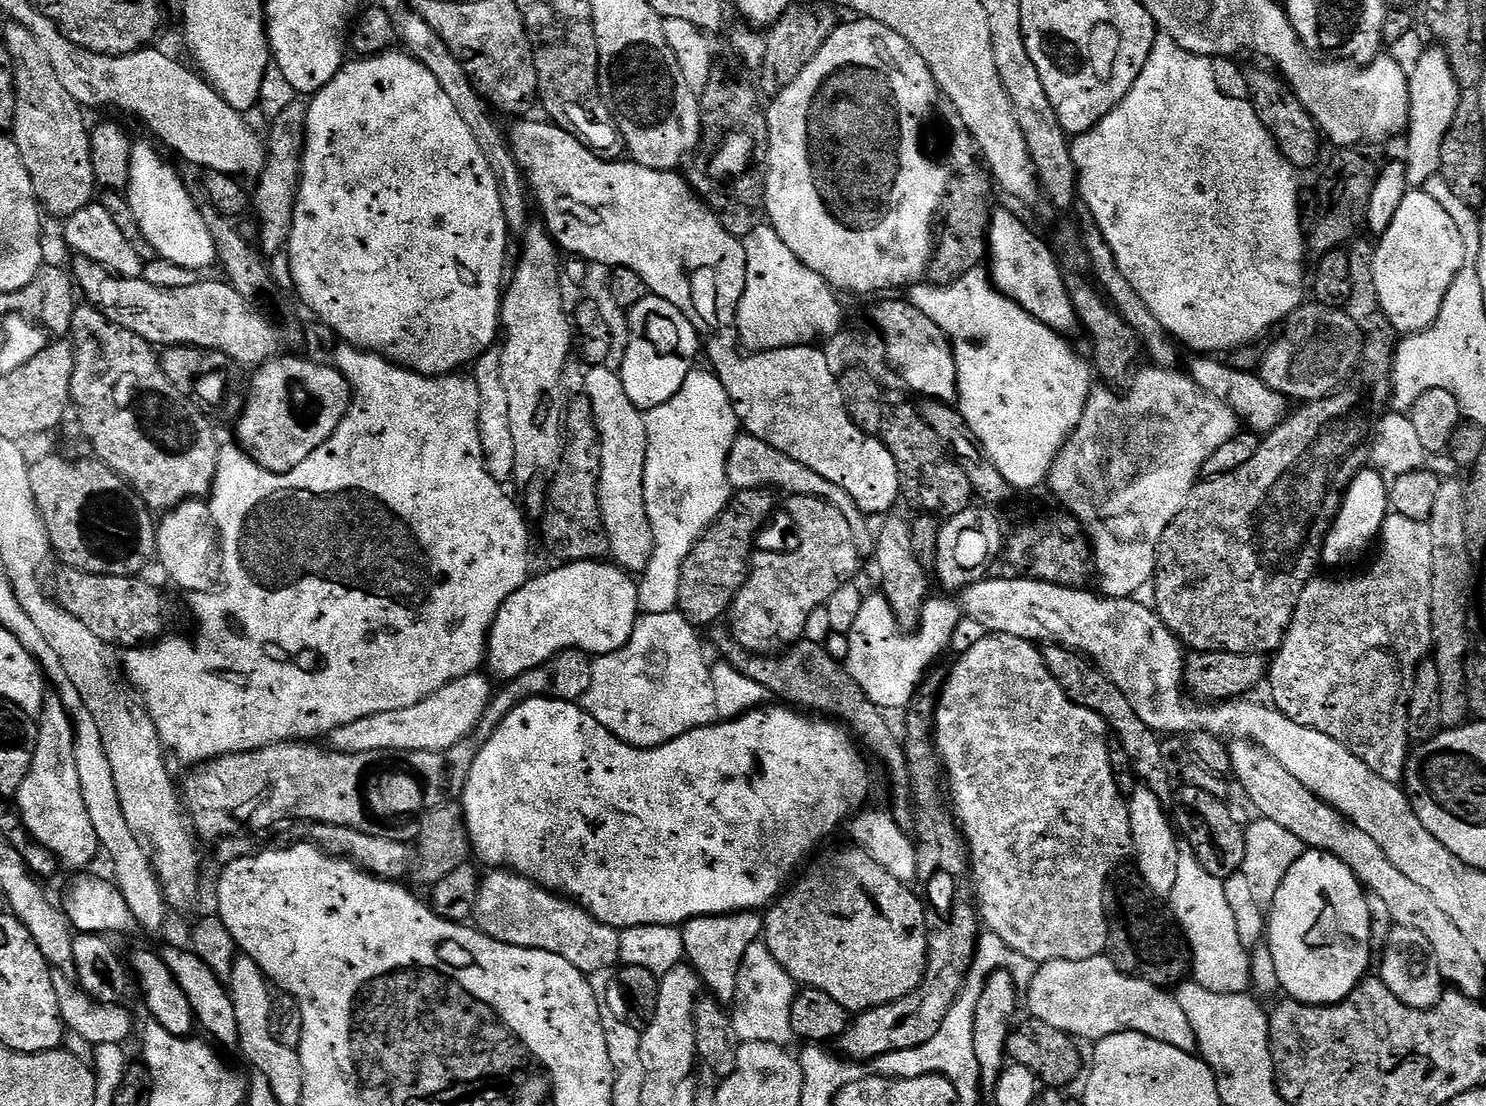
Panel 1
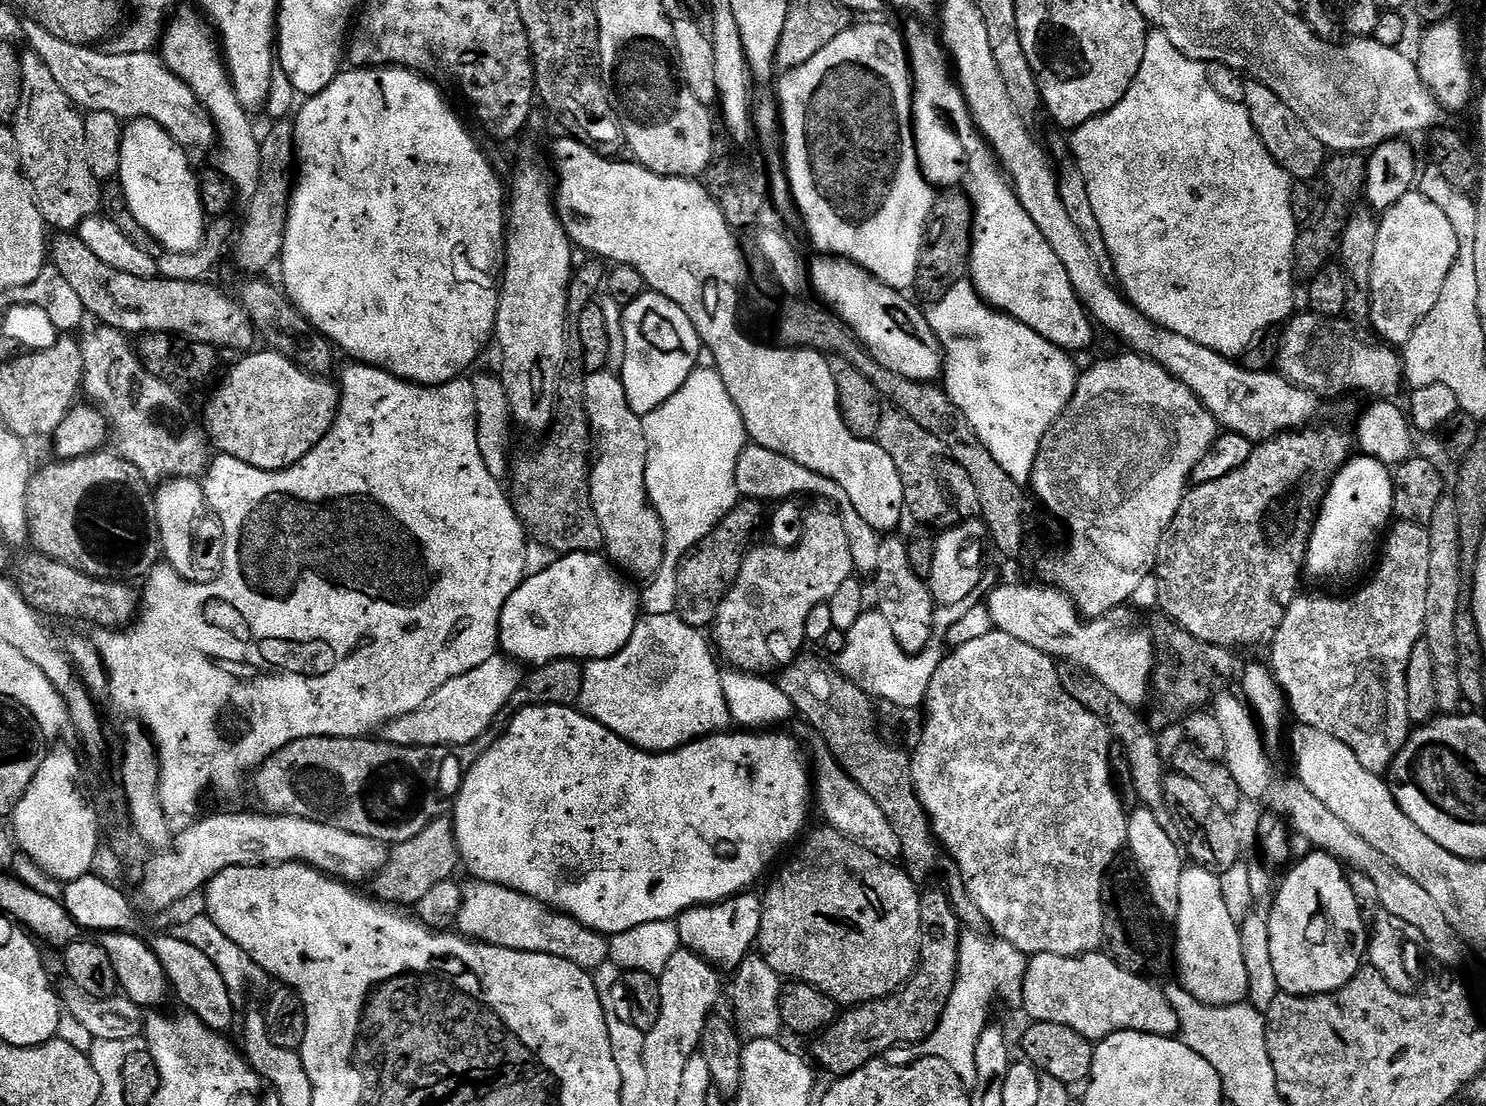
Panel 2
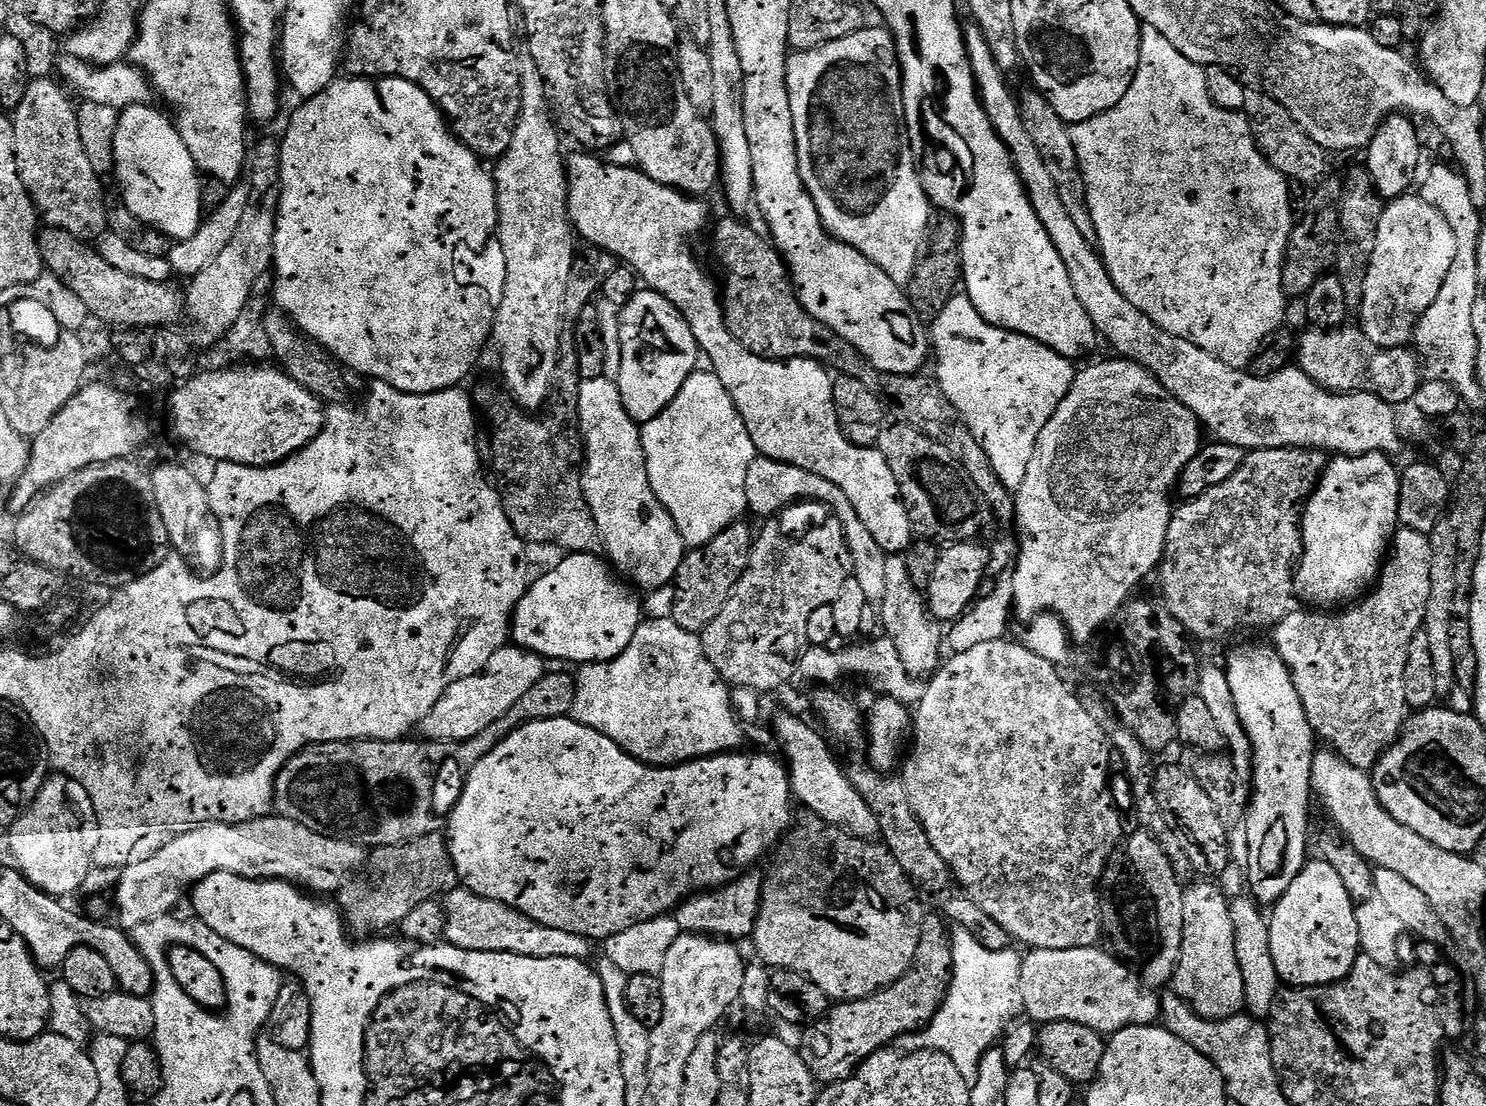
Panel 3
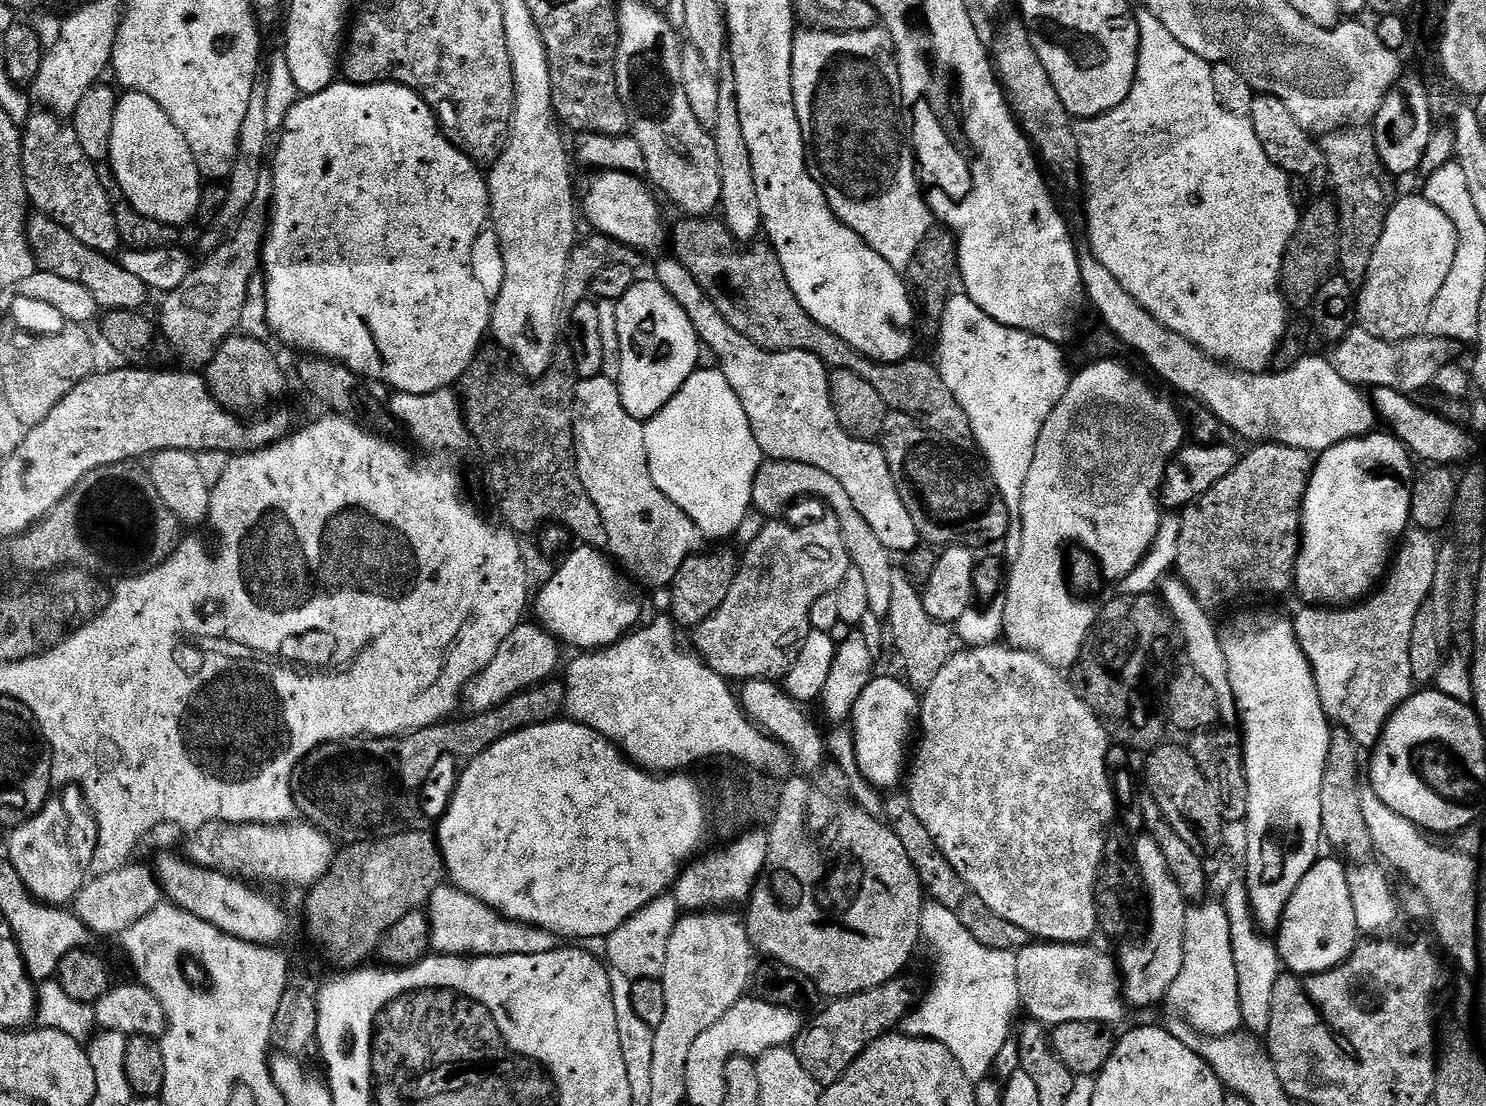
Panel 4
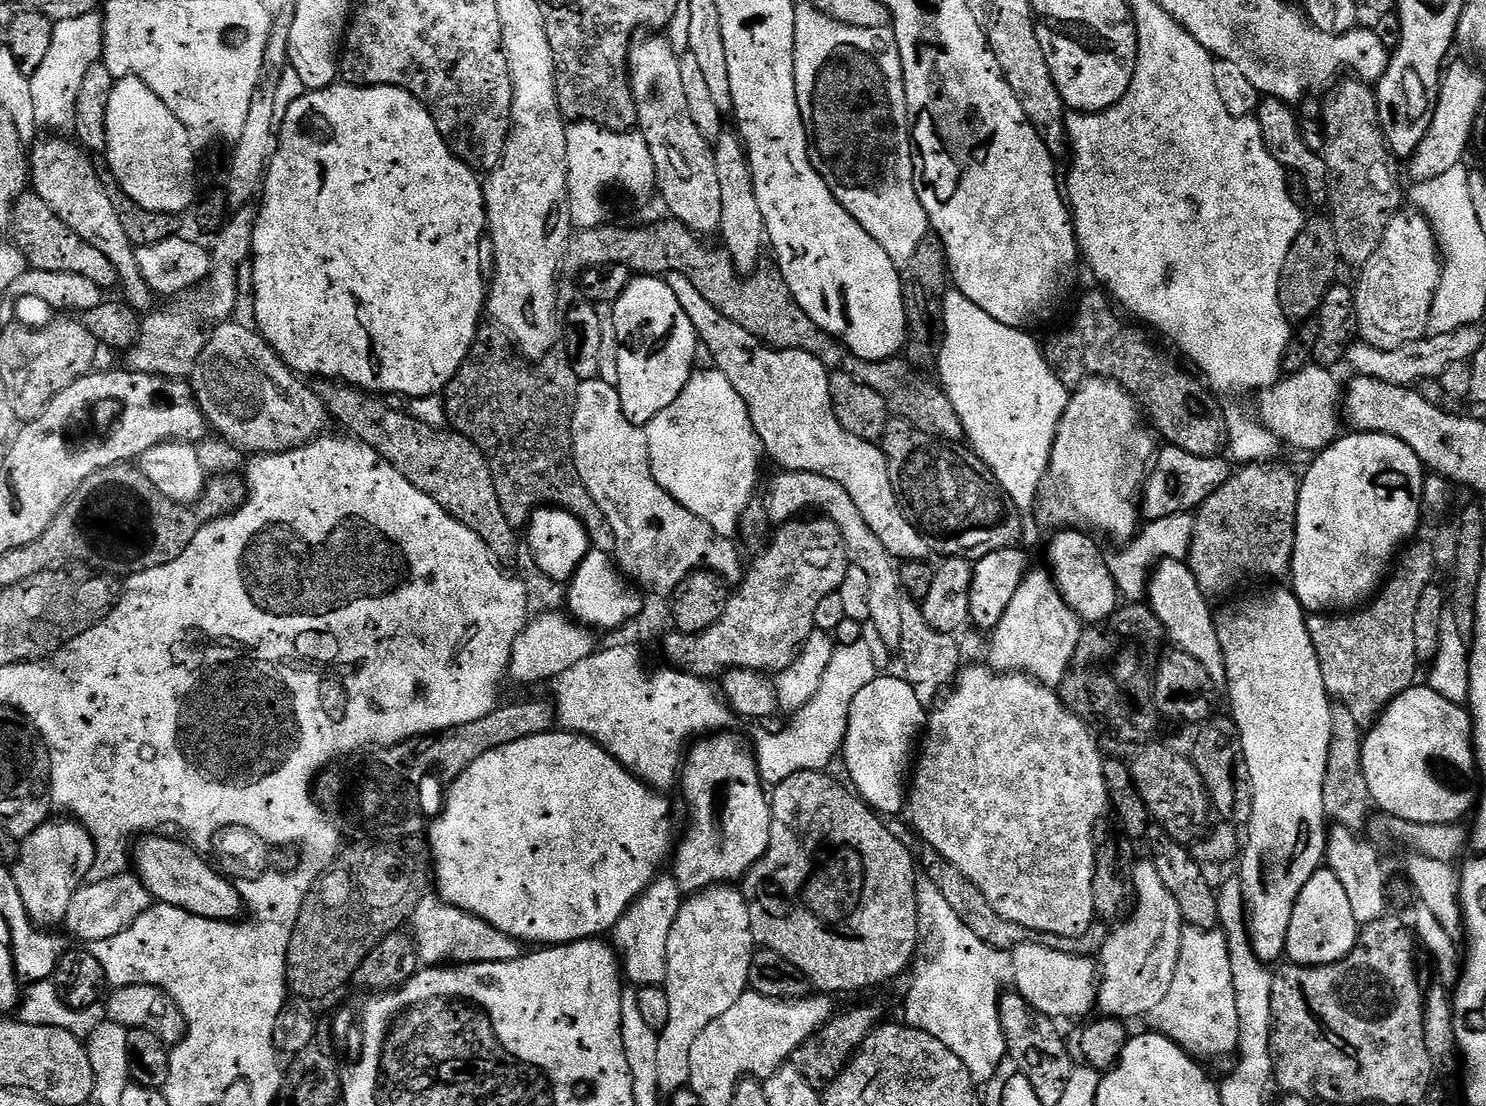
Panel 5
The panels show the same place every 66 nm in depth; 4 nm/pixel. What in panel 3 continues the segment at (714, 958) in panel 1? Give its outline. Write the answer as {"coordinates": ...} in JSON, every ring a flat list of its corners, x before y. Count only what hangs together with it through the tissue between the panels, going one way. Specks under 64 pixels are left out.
{"coordinates":[[745,871,729,879,723,886,705,891,705,896,689,895,674,912,681,933,723,938,733,942,740,942,743,936,744,939,751,937,758,918,764,885,764,872,754,871]]}

